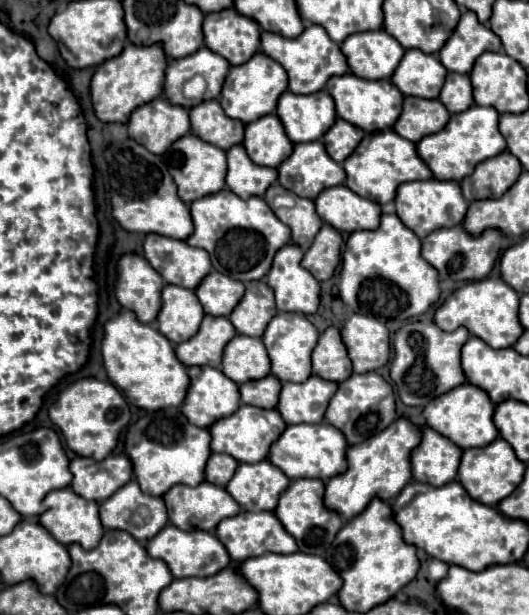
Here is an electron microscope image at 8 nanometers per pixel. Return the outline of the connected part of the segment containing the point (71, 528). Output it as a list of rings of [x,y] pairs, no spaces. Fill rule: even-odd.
[[[69,487],[65,489],[57,489],[51,491],[45,499],[43,499],[47,511],[41,513],[39,523],[43,523],[43,527],[47,527],[47,531],[51,531],[51,535],[63,543],[63,545],[71,545],[71,543],[79,543],[83,549],[95,549],[101,535],[103,535],[103,525],[99,521],[99,507],[95,501],[87,501],[79,495],[75,495]]]

